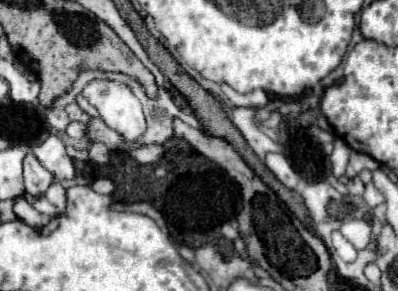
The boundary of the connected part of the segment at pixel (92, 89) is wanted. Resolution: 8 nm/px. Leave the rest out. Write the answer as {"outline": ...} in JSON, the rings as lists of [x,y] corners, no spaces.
{"outline":[[[89,81],[81,95],[97,109],[105,125],[117,131],[127,143],[145,133],[141,103],[121,81]]]}

